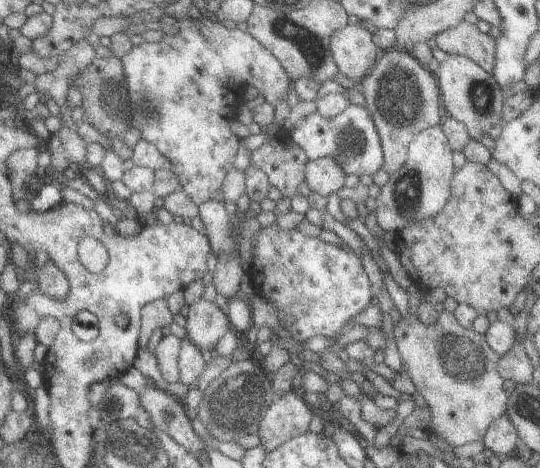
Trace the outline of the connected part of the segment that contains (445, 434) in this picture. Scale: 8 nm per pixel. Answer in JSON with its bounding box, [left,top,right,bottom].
[392,310,509,447]

